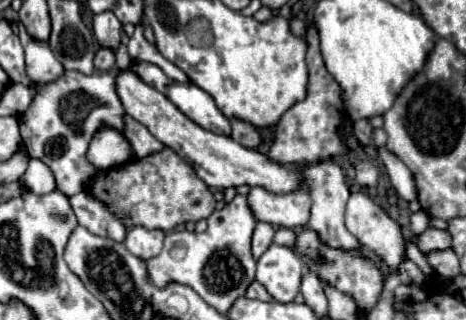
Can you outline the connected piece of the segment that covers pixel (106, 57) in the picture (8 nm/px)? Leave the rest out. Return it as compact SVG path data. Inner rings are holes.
M99 49L95 55L95 71L109 71L115 67L115 53L111 49Z

